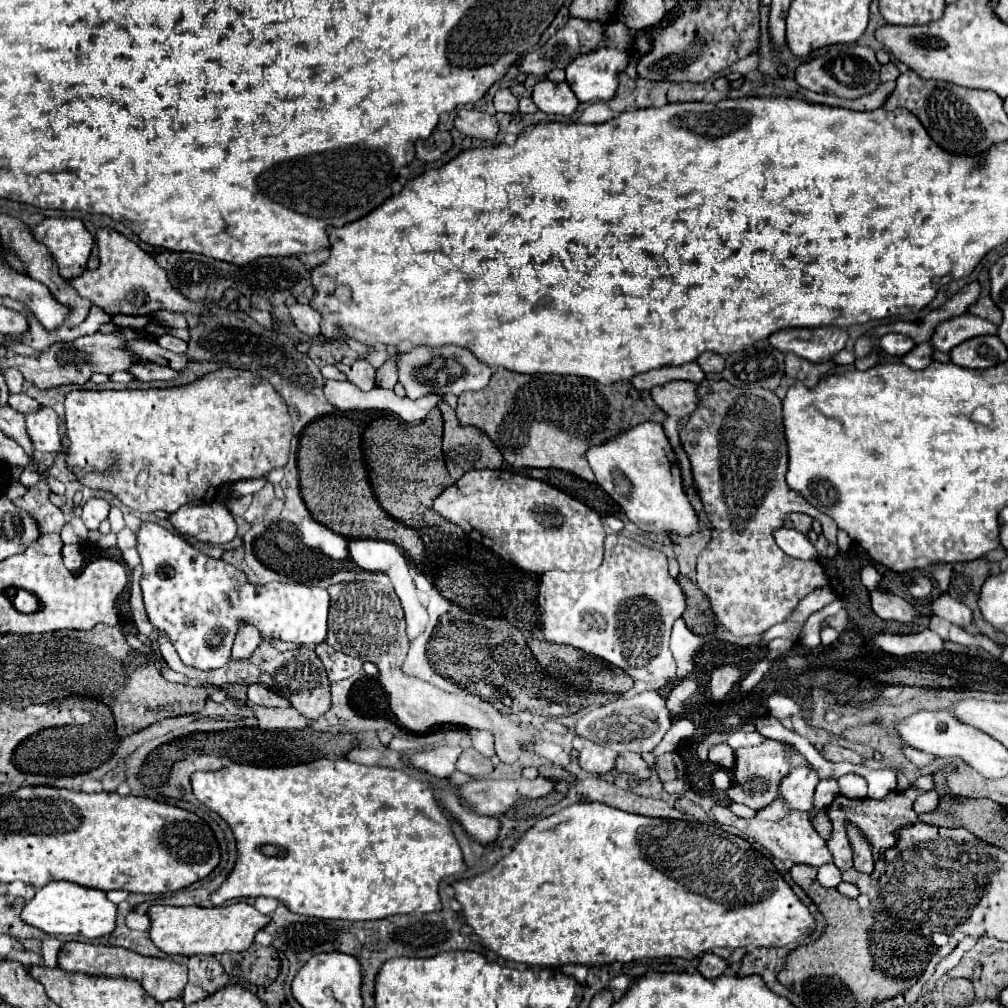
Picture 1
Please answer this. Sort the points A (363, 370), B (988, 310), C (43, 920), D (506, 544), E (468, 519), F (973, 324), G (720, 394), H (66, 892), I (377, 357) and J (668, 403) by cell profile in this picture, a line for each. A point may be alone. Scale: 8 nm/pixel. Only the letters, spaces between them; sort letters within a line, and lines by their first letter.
A
B
C H
D E
F
G
I
J

